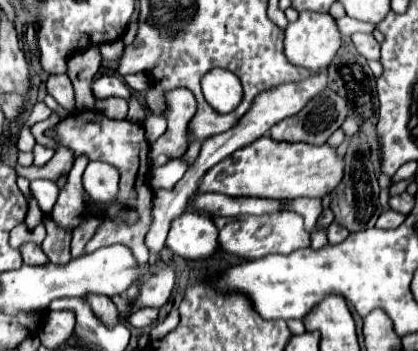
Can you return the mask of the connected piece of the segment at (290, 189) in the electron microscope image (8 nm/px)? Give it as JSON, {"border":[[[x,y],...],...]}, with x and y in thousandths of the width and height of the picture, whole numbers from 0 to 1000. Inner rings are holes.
{"border":[[[624,390],[586,425],[567,425],[557,447],[529,459],[500,481],[481,510],[476,550],[514,544],[548,561],[653,561],[653,567],[711,567],[711,561],[778,561],[816,521],[825,499],[825,447],[806,436],[806,419],[653,402]]]}

